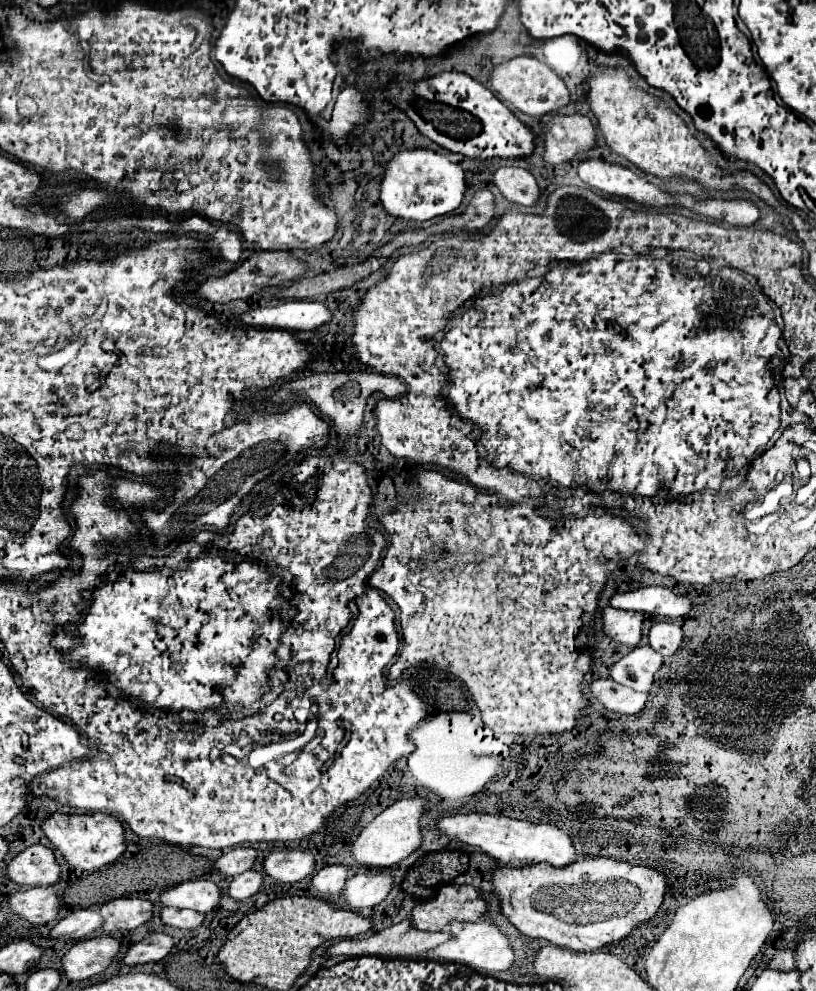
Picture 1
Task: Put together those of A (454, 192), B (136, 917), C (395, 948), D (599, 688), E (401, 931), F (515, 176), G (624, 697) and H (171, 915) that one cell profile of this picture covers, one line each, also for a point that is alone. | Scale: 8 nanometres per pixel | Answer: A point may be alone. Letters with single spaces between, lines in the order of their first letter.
A
B
C E
D G
F
H

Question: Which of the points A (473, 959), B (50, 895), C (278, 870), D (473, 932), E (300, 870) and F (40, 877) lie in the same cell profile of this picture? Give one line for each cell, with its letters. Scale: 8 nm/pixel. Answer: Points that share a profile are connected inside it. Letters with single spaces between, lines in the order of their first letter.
A D
B
C E
F

